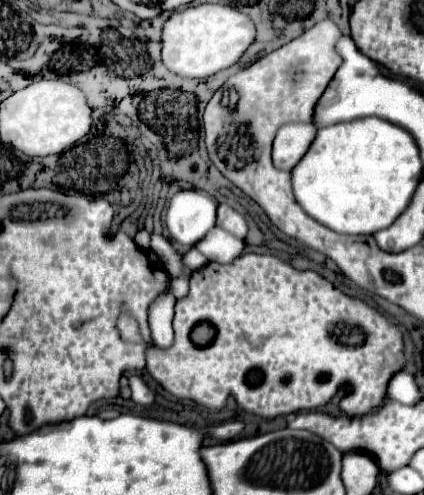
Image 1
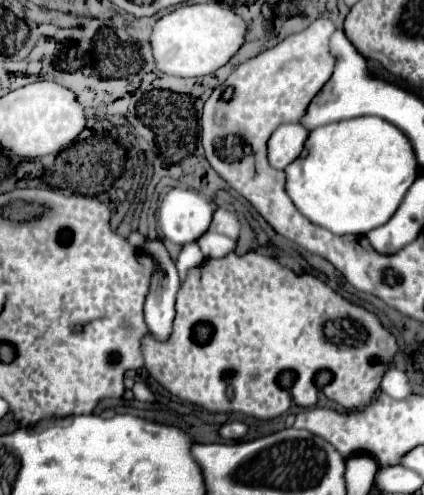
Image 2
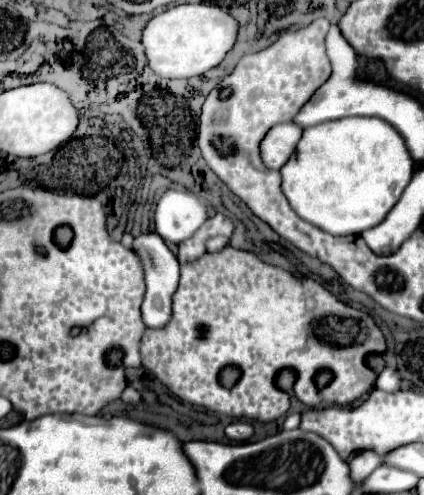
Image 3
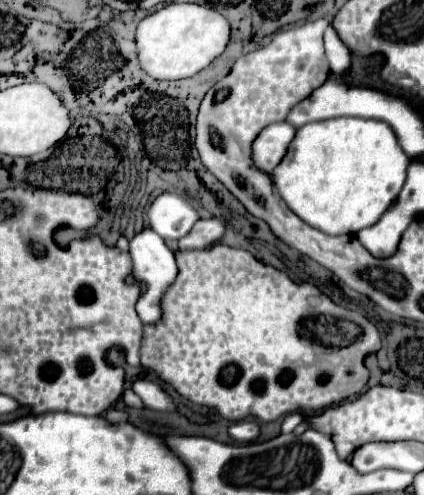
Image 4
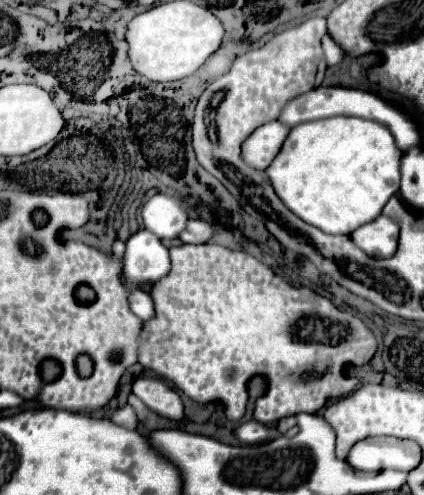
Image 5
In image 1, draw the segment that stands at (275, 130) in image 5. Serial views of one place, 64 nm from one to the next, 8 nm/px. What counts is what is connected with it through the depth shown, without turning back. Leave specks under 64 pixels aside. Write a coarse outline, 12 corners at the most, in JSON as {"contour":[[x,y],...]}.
{"contour":[[284,124],[274,138],[274,166],[292,170],[308,152],[314,124]]}

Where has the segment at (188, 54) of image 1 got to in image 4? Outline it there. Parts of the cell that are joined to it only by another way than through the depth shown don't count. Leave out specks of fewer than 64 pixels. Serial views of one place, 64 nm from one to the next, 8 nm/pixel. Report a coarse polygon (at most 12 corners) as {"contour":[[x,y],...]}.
{"contour":[[172,2],[136,30],[142,68],[190,78],[230,42],[216,10]]}

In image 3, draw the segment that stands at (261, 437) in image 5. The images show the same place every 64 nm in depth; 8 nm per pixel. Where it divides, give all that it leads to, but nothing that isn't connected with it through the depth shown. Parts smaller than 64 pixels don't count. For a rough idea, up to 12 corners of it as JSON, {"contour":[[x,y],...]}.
{"contour":[[246,422],[226,426],[226,436],[244,442],[252,436],[252,426]]}

